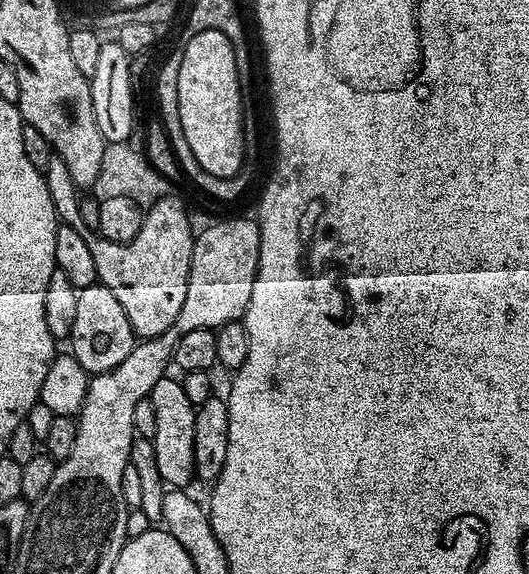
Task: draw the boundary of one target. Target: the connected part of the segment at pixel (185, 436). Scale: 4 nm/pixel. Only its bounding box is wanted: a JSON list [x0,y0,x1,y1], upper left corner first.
[150,375,197,487]

